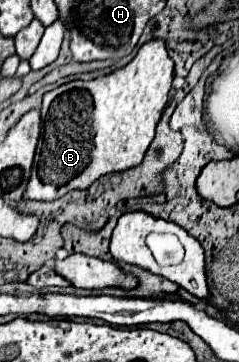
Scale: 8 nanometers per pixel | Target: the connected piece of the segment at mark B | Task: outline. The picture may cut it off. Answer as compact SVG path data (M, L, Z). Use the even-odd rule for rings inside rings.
M165 40L145 42L135 58L111 74L93 80L71 80L43 96L43 146L37 174L27 184L25 198L57 200L71 190L89 188L99 176L141 164L175 78Z

